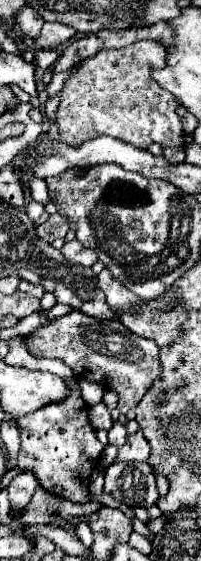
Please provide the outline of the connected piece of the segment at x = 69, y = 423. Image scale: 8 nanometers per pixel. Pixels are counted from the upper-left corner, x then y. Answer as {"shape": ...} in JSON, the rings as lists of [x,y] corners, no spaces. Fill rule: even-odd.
{"shape":[[[64,378],[64,382],[68,382],[70,390],[64,402],[52,402],[32,414],[16,418],[20,434],[26,434],[20,436],[18,468],[34,472],[36,478],[40,478],[40,486],[56,496],[70,502],[88,502],[88,476],[104,446],[96,440],[96,430],[88,422],[88,408],[80,396],[78,382],[72,378]]]}

